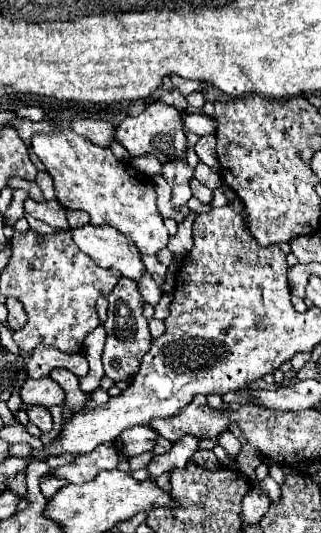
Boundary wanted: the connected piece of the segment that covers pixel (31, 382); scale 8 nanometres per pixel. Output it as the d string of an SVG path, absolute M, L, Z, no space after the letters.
M29 377L23 383L21 399L25 405L53 407L53 405L61 405L65 401L65 391L51 377L43 377L43 379L31 379Z

